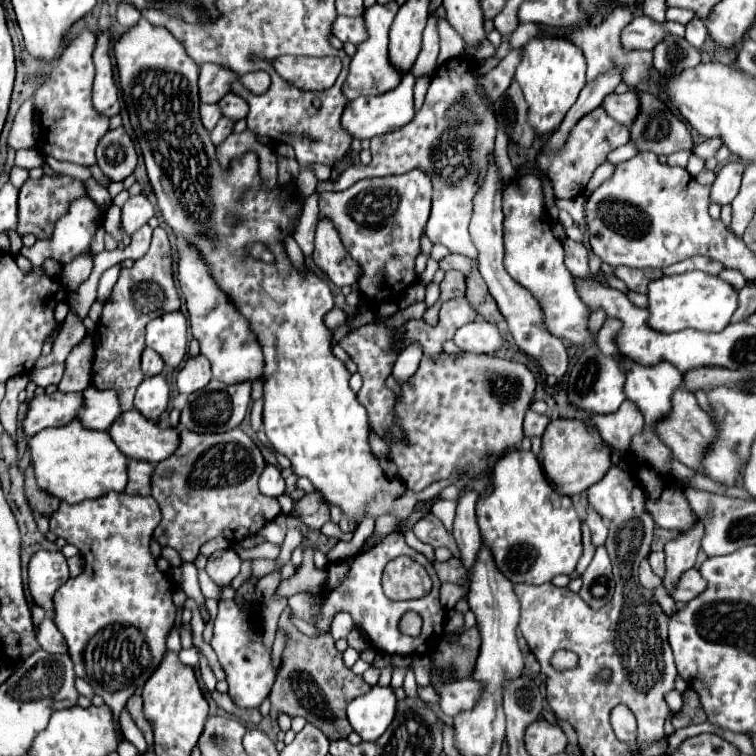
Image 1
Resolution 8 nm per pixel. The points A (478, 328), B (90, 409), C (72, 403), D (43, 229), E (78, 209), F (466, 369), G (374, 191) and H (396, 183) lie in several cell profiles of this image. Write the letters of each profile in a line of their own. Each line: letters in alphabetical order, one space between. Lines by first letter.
A
B
C
D
E
F
G H

